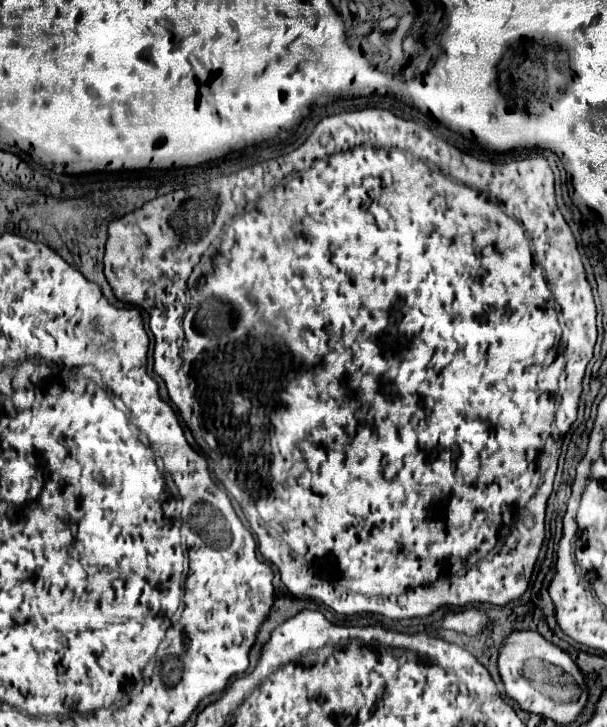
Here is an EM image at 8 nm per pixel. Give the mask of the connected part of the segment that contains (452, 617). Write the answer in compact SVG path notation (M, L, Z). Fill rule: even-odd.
M470 608L470 610L462 610L462 612L454 612L454 610L448 610L442 618L442 628L448 628L448 630L454 630L454 632L460 632L460 634L468 634L468 636L474 636L478 634L484 624L486 624L486 614L482 610L476 610L476 608Z

